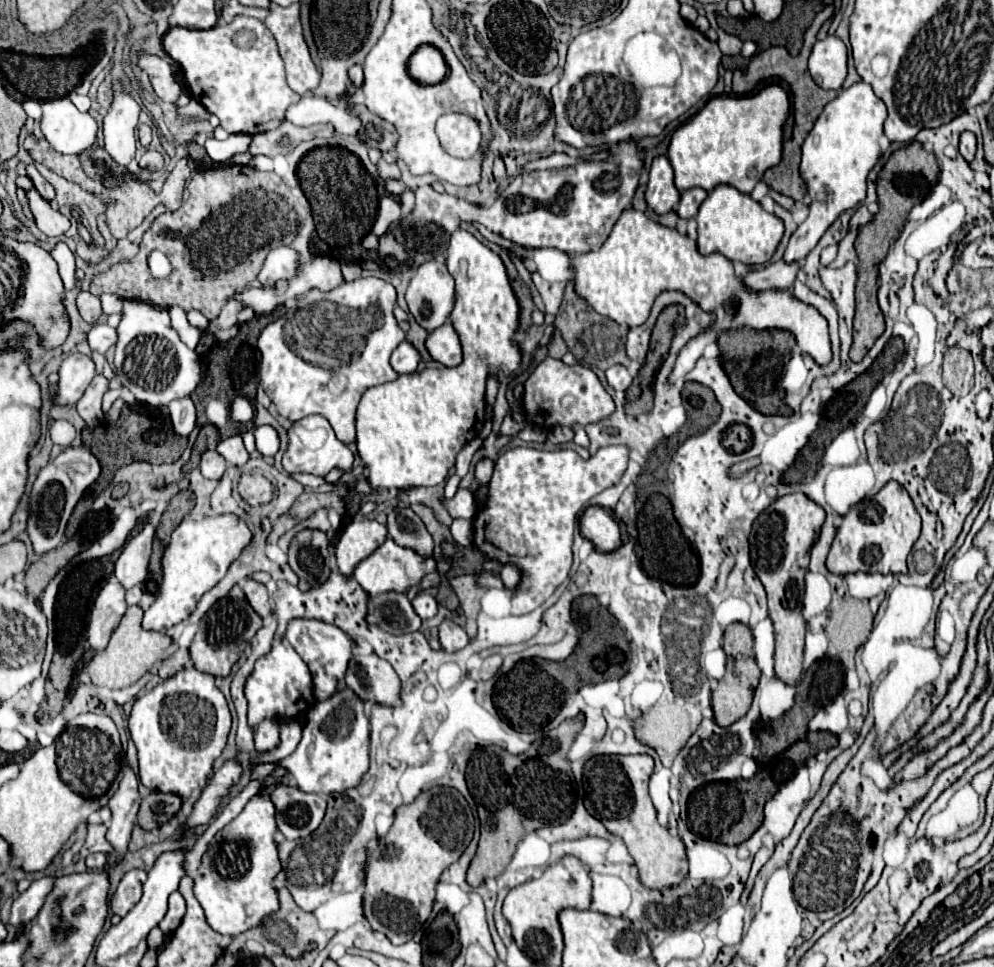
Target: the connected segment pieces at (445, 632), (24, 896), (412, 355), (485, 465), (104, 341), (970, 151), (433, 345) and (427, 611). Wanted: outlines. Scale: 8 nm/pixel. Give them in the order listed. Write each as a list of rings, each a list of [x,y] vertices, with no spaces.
[[[444,620],[440,624],[440,644],[442,644],[442,650],[456,652],[456,650],[464,648],[468,642],[470,642],[470,638],[468,638],[466,630],[460,624],[456,624],[452,620]]]
[[[44,876],[40,880],[34,880],[30,884],[30,888],[26,892],[22,892],[14,902],[12,902],[12,912],[10,912],[10,922],[16,928],[26,926],[28,922],[32,922],[36,918],[36,914],[40,912],[48,892],[54,886],[54,878],[52,876]]]
[[[404,340],[394,352],[392,352],[392,366],[398,374],[412,374],[418,368],[420,362],[420,352],[408,342]]]
[[[482,458],[482,460],[476,464],[476,480],[480,480],[482,484],[486,484],[486,482],[492,478],[492,472],[494,472],[494,460]]]
[[[94,324],[92,330],[88,332],[88,346],[90,350],[96,350],[100,354],[106,354],[110,346],[116,342],[116,330],[110,328],[108,324]]]
[[[968,130],[960,134],[960,154],[964,156],[964,160],[972,160],[976,154],[976,136]]]
[[[446,320],[440,328],[436,328],[430,338],[426,340],[428,352],[432,358],[444,366],[458,366],[462,364],[462,344],[458,332],[454,330],[452,322]]]
[[[428,592],[418,594],[418,596],[412,600],[412,606],[414,606],[416,614],[418,614],[422,620],[432,618],[432,616],[436,616],[436,612],[438,612],[438,602],[436,602],[436,598],[434,598],[432,594],[428,594]]]

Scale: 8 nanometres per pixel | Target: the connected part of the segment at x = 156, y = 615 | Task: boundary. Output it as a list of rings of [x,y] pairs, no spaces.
[[[212,516],[200,522],[182,520],[172,532],[172,538],[162,556],[162,588],[156,602],[144,612],[142,628],[144,630],[162,630],[172,628],[174,624],[186,620],[204,592],[220,582],[228,566],[240,556],[240,552],[250,544],[252,532],[248,526],[232,516]]]

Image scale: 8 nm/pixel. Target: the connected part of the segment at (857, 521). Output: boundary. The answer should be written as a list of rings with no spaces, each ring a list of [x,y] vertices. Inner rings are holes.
[[[890,480],[874,498],[854,504],[848,510],[848,514],[844,514],[826,560],[826,568],[832,574],[840,576],[850,572],[904,574],[906,558],[918,536],[920,536],[920,514],[916,512],[914,502],[908,496],[906,488]]]

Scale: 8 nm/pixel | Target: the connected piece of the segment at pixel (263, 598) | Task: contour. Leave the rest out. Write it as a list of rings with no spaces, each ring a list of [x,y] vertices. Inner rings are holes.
[[[246,578],[242,582],[242,590],[250,602],[250,606],[262,616],[266,618],[270,612],[272,612],[272,606],[270,606],[270,600],[268,600],[268,590],[264,584],[252,580],[252,578]]]

